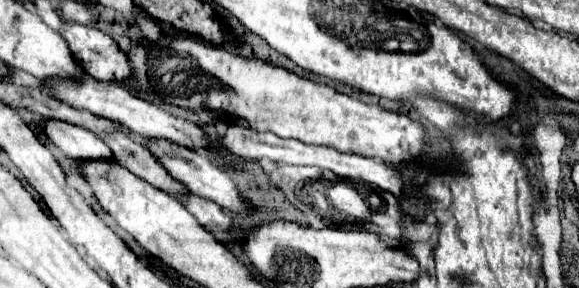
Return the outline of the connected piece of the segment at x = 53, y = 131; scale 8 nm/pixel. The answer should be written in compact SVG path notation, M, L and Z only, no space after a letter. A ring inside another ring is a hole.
M50 119L42 121L42 133L52 145L74 161L112 159L112 151L90 129Z

